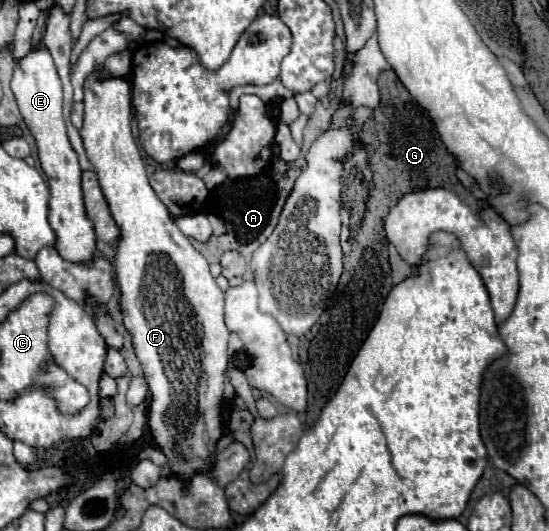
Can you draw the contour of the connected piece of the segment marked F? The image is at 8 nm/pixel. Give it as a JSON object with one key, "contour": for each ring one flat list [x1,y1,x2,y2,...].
{"contour":[[100,66,86,78,84,126,80,134,122,236,116,250,116,284,122,292,120,304,124,310,124,324,132,334,134,350,144,366,144,376,152,394,148,428,154,444,170,458,164,472,188,480,200,468,212,466,210,452,224,430,224,370,228,364,226,346,230,336,224,324,224,292,216,286,206,258,192,248,190,240,180,232,174,220,170,220,166,206,148,184,142,156,132,138,132,92,124,78,102,78]]}

